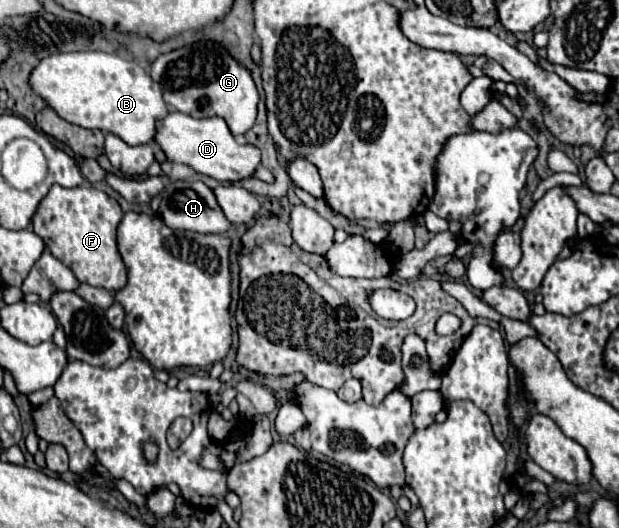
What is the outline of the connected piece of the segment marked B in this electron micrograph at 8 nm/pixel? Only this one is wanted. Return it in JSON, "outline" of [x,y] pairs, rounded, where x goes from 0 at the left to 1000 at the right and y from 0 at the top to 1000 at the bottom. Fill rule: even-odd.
{"outline":[[[110,98],[78,106],[52,136],[52,167],[103,227],[132,242],[158,242],[194,258],[204,273],[249,269],[252,231],[271,220],[262,167],[216,114],[174,98]]]}

